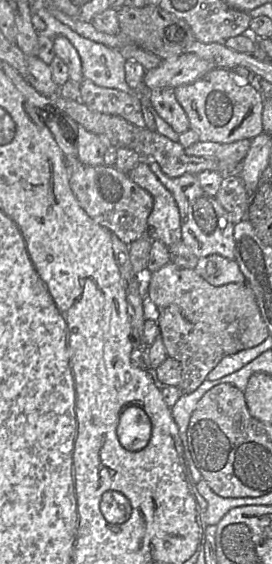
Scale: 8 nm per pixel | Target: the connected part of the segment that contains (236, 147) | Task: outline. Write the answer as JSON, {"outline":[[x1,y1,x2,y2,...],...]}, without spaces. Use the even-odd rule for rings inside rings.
{"outline":[[242,139,232,143,218,143,212,141,197,141,185,148,188,155,212,156,226,164,240,164,245,159,250,148,251,140]]}

